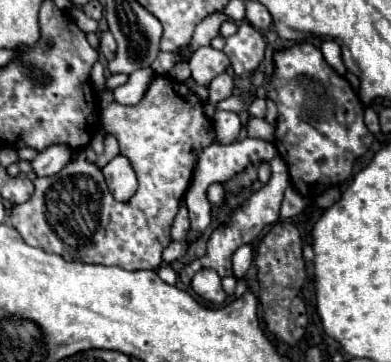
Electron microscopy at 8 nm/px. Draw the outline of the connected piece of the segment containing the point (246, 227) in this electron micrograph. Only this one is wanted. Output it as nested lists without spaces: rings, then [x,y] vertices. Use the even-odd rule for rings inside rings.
[[[274,157],[270,161],[270,169],[272,169],[272,177],[270,181],[260,189],[260,191],[254,191],[242,205],[238,205],[232,215],[230,215],[230,223],[226,225],[220,225],[212,231],[208,243],[206,243],[206,255],[188,263],[182,271],[180,271],[180,281],[188,287],[192,277],[200,271],[200,269],[214,269],[220,277],[228,277],[228,275],[234,275],[232,273],[232,255],[234,251],[240,247],[240,245],[246,245],[246,243],[252,243],[258,235],[262,235],[262,231],[266,229],[266,225],[274,225],[278,221],[278,213],[280,213],[280,203],[282,203],[282,197],[284,197],[284,191],[286,187],[290,185],[290,175],[286,171],[286,163],[282,161],[282,157]]]

